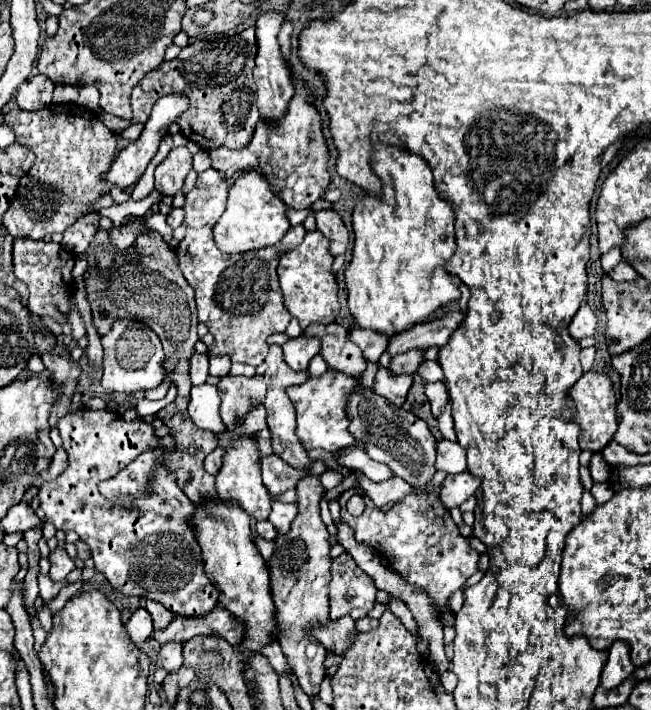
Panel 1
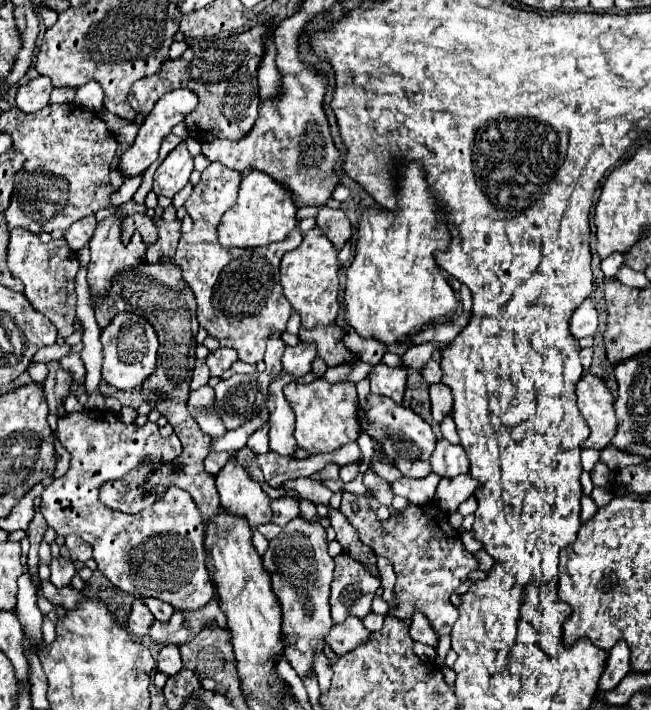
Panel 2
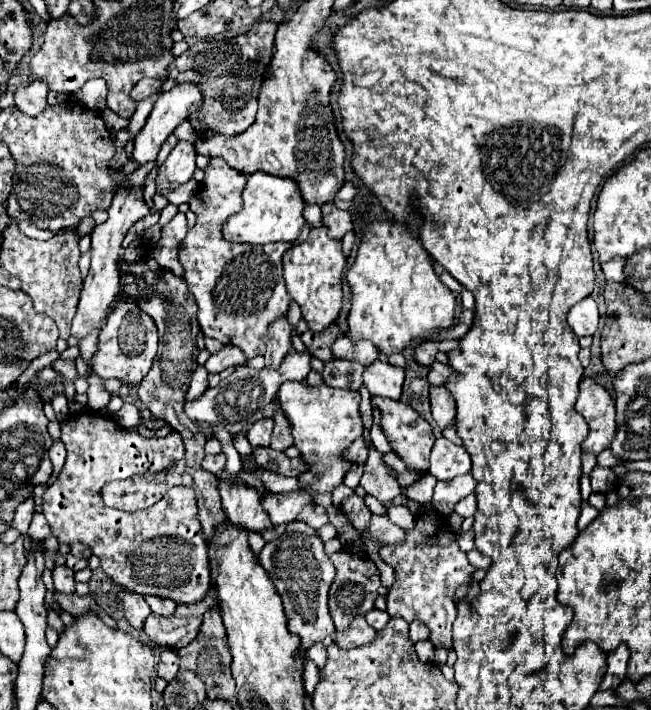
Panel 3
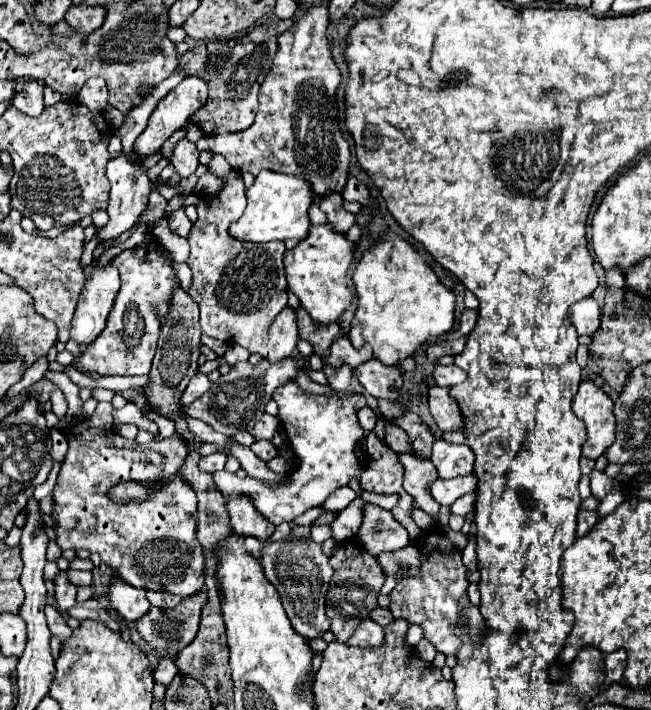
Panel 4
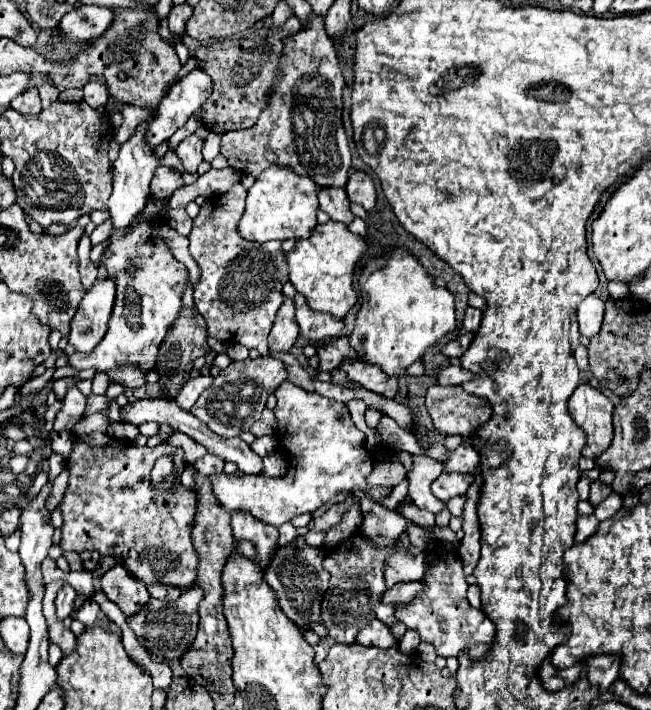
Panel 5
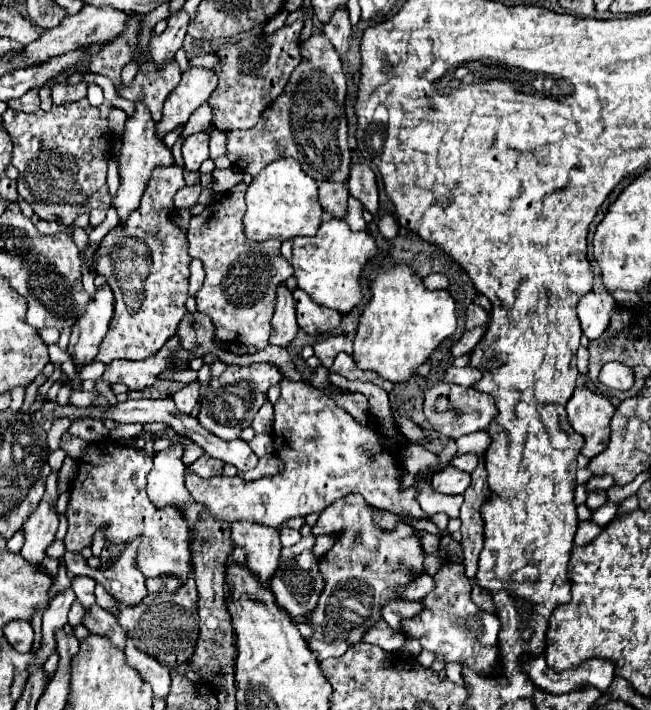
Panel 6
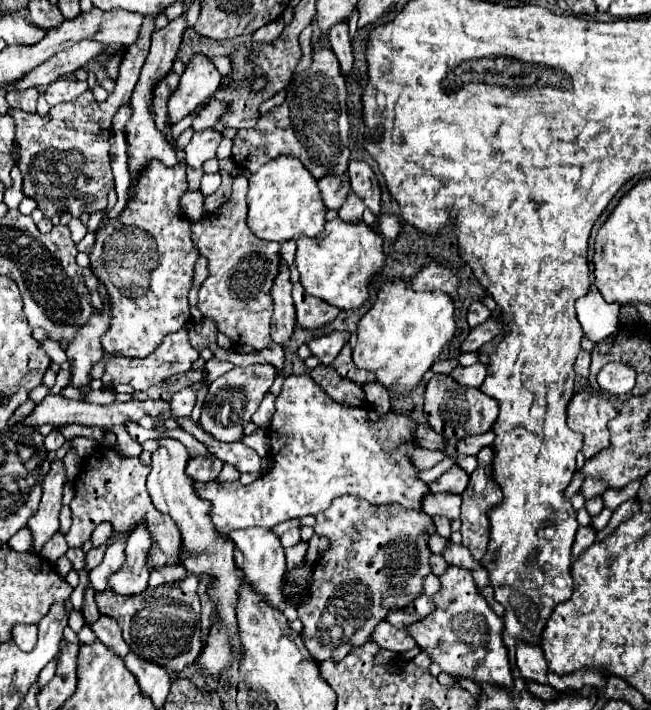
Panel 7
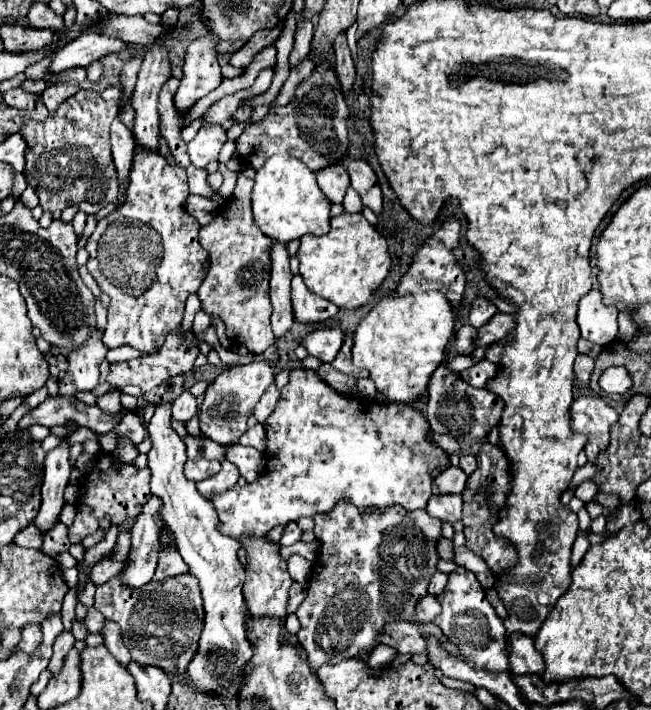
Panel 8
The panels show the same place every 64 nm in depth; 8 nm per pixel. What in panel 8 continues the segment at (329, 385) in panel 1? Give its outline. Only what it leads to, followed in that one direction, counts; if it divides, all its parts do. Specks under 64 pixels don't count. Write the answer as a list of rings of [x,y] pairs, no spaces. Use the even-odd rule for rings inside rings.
[[[292,370],[288,384],[280,392],[274,414],[264,422],[268,446],[266,446],[266,470],[264,474],[246,484],[212,494],[212,504],[218,512],[220,532],[232,538],[240,536],[266,536],[274,526],[296,522],[302,516],[314,516],[330,512],[338,498],[346,496],[360,510],[364,508],[386,508],[400,504],[408,510],[426,508],[432,496],[430,470],[436,466],[446,468],[448,456],[426,440],[428,422],[408,404],[364,404],[360,398],[346,398],[324,384],[314,370]]]

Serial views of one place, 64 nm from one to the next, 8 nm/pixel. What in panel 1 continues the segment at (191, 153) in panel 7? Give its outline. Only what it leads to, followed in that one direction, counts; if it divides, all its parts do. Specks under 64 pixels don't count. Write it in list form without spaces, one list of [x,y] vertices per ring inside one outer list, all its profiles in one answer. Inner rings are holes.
[[[172,148],[162,164],[156,168],[156,188],[164,196],[174,196],[180,192],[184,178],[192,170],[192,154],[188,148]]]

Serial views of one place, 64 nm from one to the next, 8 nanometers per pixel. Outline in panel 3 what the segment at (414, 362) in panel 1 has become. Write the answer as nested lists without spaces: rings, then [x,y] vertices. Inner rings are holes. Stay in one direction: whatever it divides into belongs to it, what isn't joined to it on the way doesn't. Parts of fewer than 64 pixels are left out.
[[[426,340],[414,348],[414,358],[420,366],[430,366],[438,352],[450,352],[454,346],[458,346],[456,340],[440,340],[440,342]]]

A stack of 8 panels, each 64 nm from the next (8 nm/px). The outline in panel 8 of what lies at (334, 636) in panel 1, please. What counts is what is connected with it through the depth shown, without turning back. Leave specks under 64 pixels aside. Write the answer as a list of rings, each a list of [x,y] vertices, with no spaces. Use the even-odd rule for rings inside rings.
[[[396,620],[388,624],[388,630],[380,634],[380,644],[392,646],[398,654],[422,654],[426,652],[426,640],[422,634],[434,634],[450,654],[458,654],[458,648],[448,642],[434,624],[408,624],[406,620]]]

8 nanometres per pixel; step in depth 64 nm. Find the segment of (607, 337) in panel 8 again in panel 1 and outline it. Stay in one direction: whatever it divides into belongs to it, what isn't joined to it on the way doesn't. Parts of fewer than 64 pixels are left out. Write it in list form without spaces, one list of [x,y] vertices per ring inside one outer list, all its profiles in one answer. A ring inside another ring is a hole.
[[[584,302],[580,306],[580,310],[576,312],[576,316],[572,318],[568,330],[570,330],[570,336],[576,338],[576,340],[582,340],[586,336],[592,336],[594,334],[594,328],[596,328],[596,316],[594,312],[590,310],[590,306]]]

